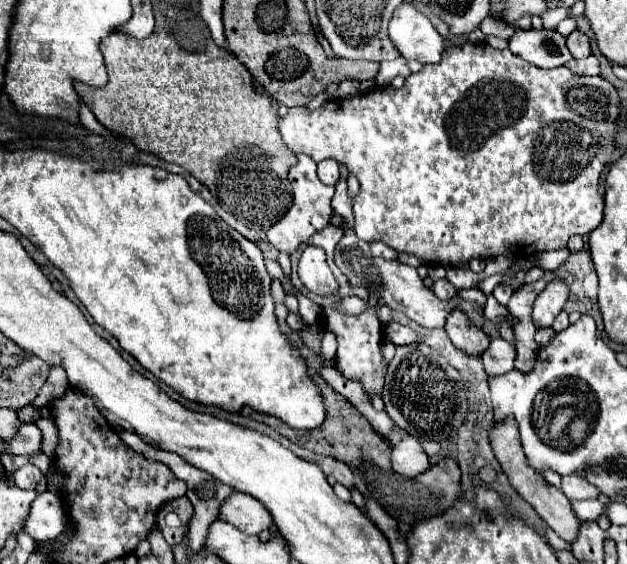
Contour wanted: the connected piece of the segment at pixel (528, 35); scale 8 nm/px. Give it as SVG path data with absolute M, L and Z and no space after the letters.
M516 30L508 44L512 54L538 68L558 68L572 60L566 38L556 30Z

